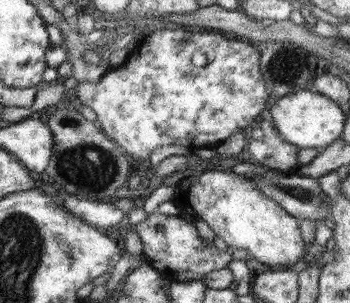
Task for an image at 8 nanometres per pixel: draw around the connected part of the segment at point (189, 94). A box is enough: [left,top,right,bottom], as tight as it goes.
[72,27,269,162]

